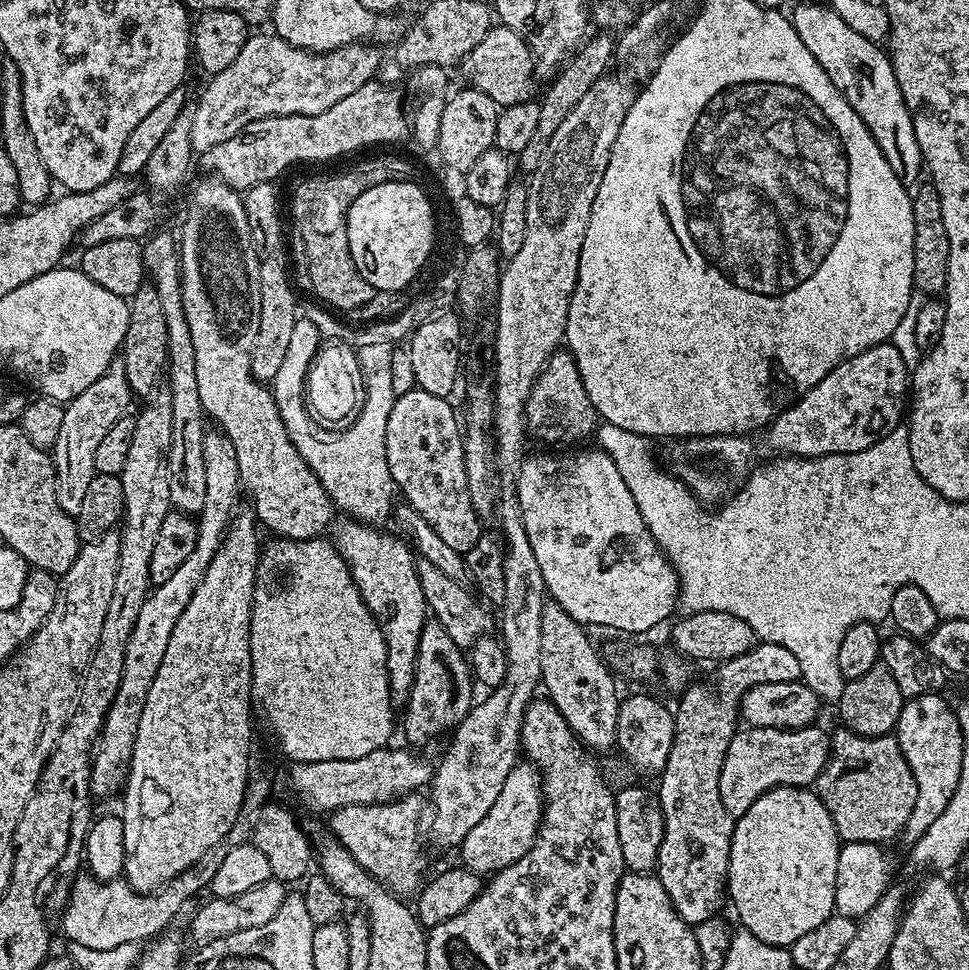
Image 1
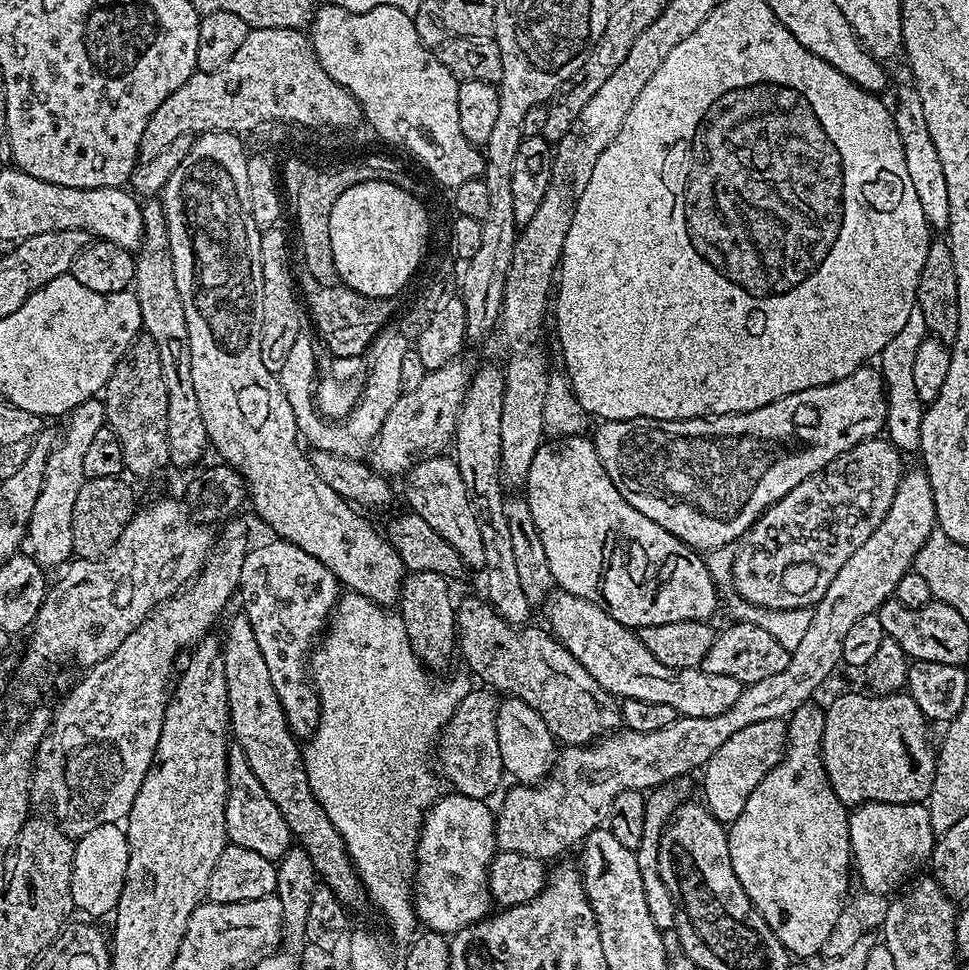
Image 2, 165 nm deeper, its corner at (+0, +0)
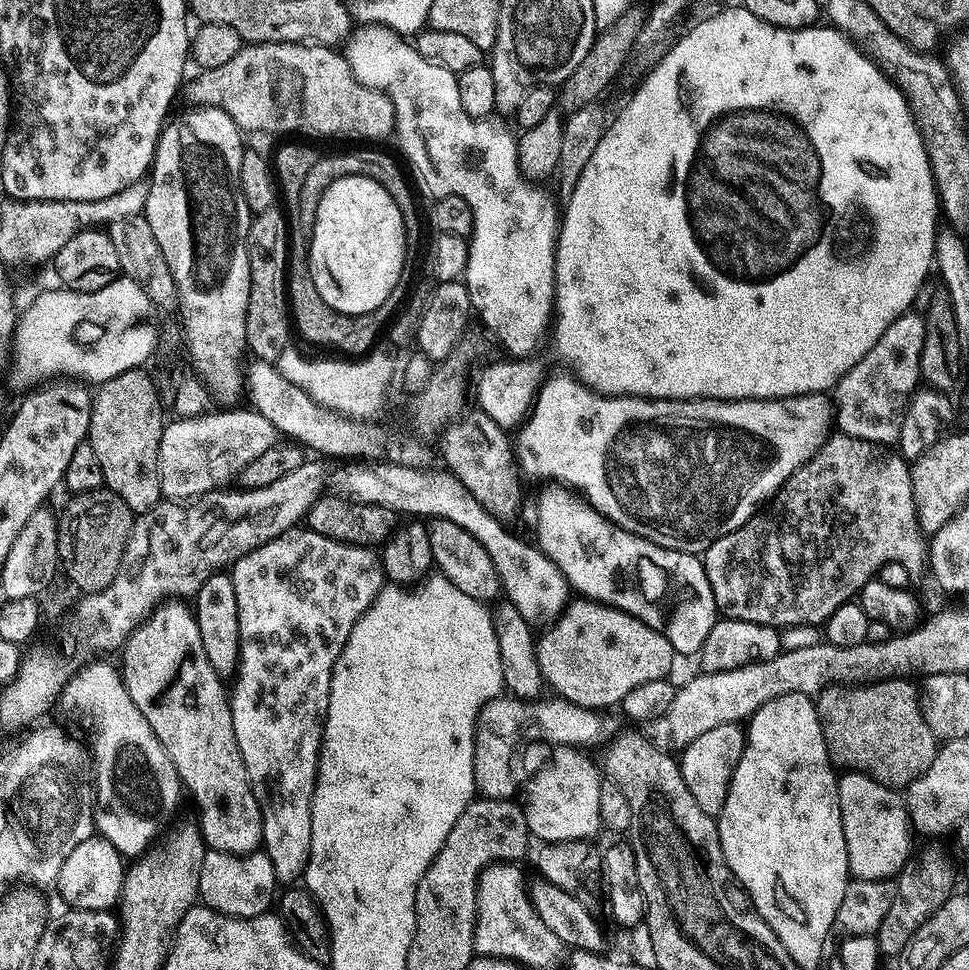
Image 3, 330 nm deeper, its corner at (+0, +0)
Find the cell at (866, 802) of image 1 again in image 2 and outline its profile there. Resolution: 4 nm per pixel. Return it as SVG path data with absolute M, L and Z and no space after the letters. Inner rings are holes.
M845 690L839 694L833 695L832 705L823 709L824 713L824 729L820 735L820 743L818 745L818 755L822 761L822 767L826 772L826 778L830 782L830 786L834 790L834 794L838 794L838 798L846 806L855 806L858 804L869 804L870 802L886 802L887 804L924 804L928 799L932 783L934 782L934 774L936 773L936 758L934 748L928 745L928 732L926 721L922 710L918 710L918 702L914 702L914 698L909 696L907 691L892 692L888 696L878 696L875 694L867 694L863 696L860 692L851 692Z

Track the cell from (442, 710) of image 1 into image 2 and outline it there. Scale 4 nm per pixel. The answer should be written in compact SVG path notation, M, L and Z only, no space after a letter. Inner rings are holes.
M430 570L408 572L400 583L398 615L406 630L406 638L412 652L428 670L444 668L454 656L456 642L456 604L448 593L450 581L442 574L430 574Z

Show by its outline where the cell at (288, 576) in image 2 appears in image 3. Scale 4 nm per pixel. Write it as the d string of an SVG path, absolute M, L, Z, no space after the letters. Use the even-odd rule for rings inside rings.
M297 526L288 532L278 534L278 538L247 552L241 560L231 565L230 575L234 582L234 594L238 598L238 626L240 627L240 667L238 677L234 682L236 686L233 689L231 687L230 690L234 736L238 738L238 748L242 750L248 781L253 784L252 793L255 794L257 802L260 803L260 813L264 823L262 851L270 858L277 881L281 885L292 886L303 877L310 858L312 795L316 785L316 767L320 761L320 742L324 731L324 719L328 713L332 667L336 664L336 660L342 654L342 650L350 638L350 630L354 626L354 622L358 622L358 618L362 618L362 614L370 606L370 602L384 587L386 583L384 565L380 563L379 555L371 547L345 544L342 540L326 538L307 526Z

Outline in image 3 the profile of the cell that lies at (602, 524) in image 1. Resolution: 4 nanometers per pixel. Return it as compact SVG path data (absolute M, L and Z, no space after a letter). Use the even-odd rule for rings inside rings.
M557 487L546 489L536 504L535 539L540 551L552 559L554 566L558 566L561 574L568 579L569 585L580 591L577 593L581 597L630 613L664 635L672 643L673 653L695 657L706 642L706 634L710 634L718 619L718 609L706 578L703 559L691 552L663 548L645 536L635 536L619 524L613 524L571 487Z

